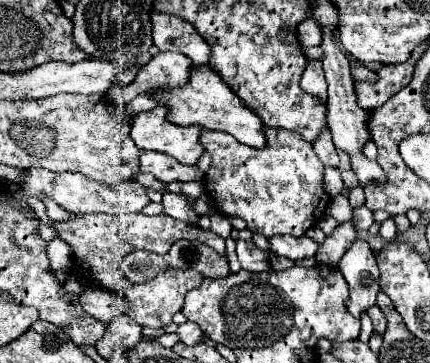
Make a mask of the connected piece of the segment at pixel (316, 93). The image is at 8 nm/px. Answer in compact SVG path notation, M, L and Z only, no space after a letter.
M309 61L303 77L301 77L301 89L313 97L317 97L319 101L327 101L327 83L325 83L325 75L323 75L323 67L321 61Z

